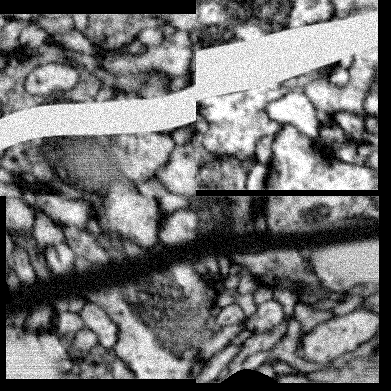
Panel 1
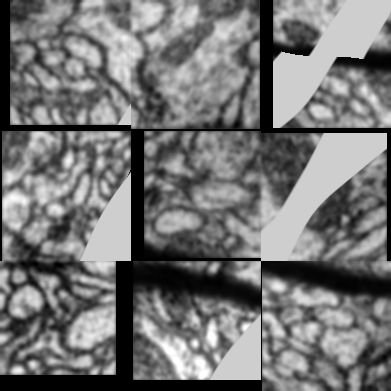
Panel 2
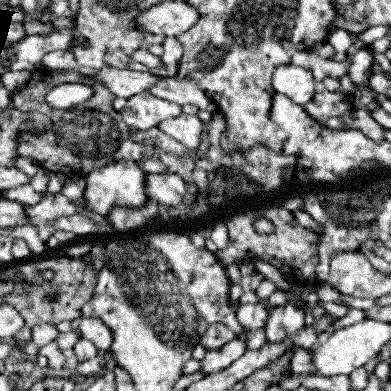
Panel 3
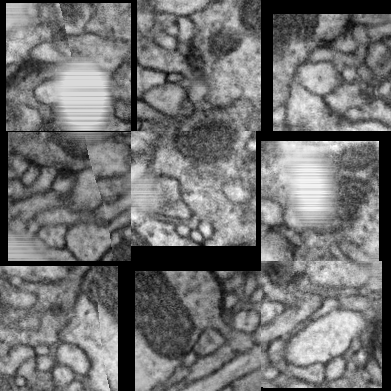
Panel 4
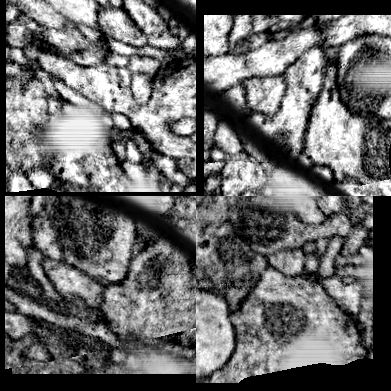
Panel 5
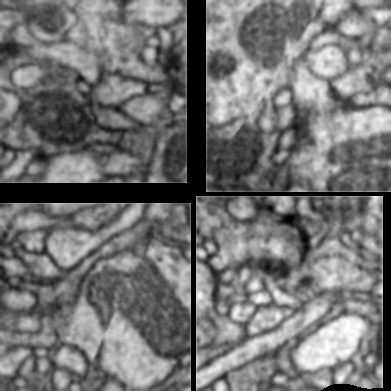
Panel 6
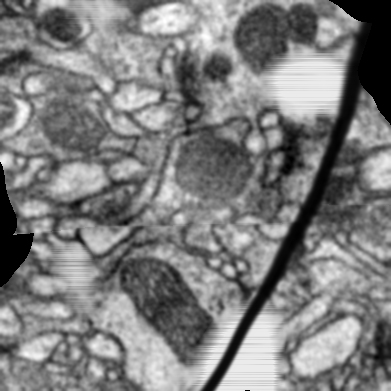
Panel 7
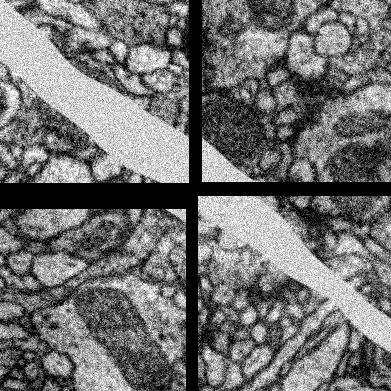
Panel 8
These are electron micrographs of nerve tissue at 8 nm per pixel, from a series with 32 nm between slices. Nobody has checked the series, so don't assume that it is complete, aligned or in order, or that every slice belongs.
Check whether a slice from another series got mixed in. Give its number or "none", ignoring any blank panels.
5

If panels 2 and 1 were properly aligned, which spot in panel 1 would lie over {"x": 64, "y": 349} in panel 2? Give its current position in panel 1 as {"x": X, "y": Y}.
{"x": 297, "y": 361}

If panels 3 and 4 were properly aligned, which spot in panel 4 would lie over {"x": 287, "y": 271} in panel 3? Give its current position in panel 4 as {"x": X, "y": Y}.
{"x": 267, "y": 266}

